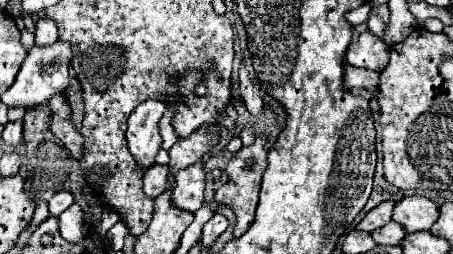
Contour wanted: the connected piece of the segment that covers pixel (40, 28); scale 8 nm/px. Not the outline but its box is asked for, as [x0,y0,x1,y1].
[36,18,58,48]

